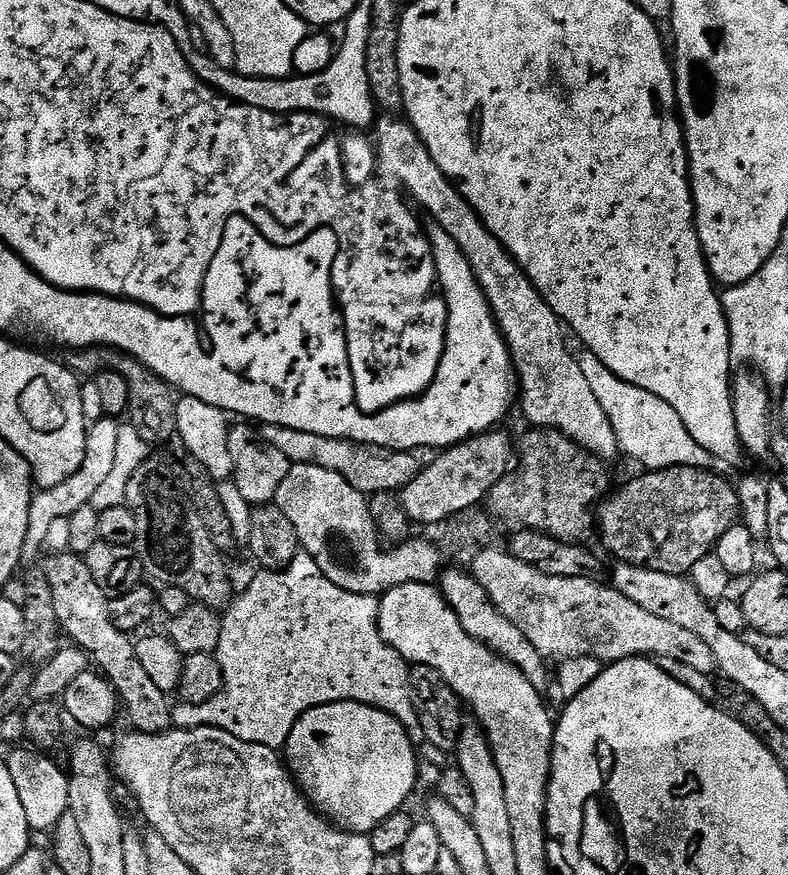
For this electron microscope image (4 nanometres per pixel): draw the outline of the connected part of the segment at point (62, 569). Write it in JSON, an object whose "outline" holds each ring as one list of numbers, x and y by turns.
{"outline":[[63,551,50,557,48,561,45,559,42,564,42,571,54,593,54,610,58,614,61,629,66,633,67,639,68,636,72,639,69,641,75,647,88,653,91,663,116,687,123,715,128,715,135,731,146,734,169,731,173,727,174,707,173,701,168,701,171,700,169,693,158,690,158,685,150,679,142,662,138,662,133,637,114,626,110,598,104,593,102,586,94,582,90,566,86,566,84,558,75,552]]}

